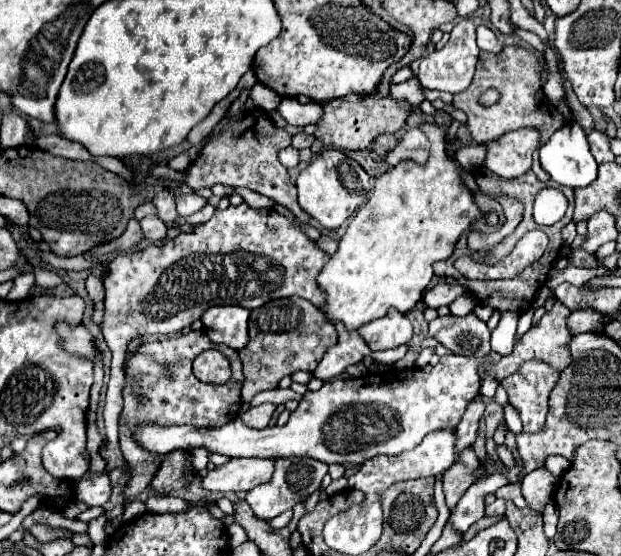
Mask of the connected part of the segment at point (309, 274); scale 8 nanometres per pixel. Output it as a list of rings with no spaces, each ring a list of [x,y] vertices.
[[[248,204],[230,206],[226,210],[216,210],[216,214],[206,222],[192,228],[188,234],[178,234],[176,238],[166,240],[164,244],[150,244],[138,252],[122,252],[110,264],[110,272],[104,276],[104,324],[102,334],[112,350],[112,372],[108,380],[106,400],[103,411],[105,434],[108,442],[100,447],[99,453],[106,459],[106,471],[124,468],[125,460],[119,446],[119,419],[123,409],[122,364],[126,344],[142,334],[174,334],[182,328],[190,326],[194,320],[200,320],[202,314],[210,306],[236,304],[248,310],[260,308],[262,304],[286,298],[300,296],[310,300],[314,306],[326,306],[326,294],[320,290],[316,278],[322,272],[324,264],[330,260],[326,252],[322,252],[316,242],[308,240],[298,226],[294,226],[286,216],[276,210],[254,210]]]

